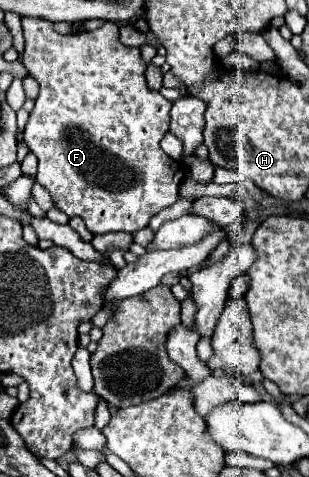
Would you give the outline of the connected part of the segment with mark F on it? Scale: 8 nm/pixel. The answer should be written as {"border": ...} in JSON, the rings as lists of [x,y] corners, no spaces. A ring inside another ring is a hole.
{"border":[[[21,17],[21,25],[23,25],[23,37],[25,37],[25,49],[23,49],[23,65],[27,67],[29,75],[33,79],[37,79],[39,83],[39,97],[35,99],[35,107],[29,115],[29,121],[25,125],[25,141],[27,147],[37,155],[39,159],[39,167],[37,167],[37,175],[35,181],[39,185],[43,185],[49,195],[53,197],[53,203],[59,211],[67,213],[69,217],[81,217],[87,225],[87,229],[95,235],[95,233],[111,233],[111,231],[127,231],[127,233],[137,233],[139,229],[147,227],[151,217],[157,215],[161,209],[173,205],[177,201],[179,195],[179,185],[185,177],[185,165],[179,161],[169,163],[169,157],[161,151],[159,141],[161,137],[167,133],[169,129],[169,109],[171,109],[171,101],[167,101],[161,93],[157,91],[149,91],[149,87],[145,85],[145,63],[141,59],[139,49],[133,47],[125,47],[119,41],[119,27],[115,23],[103,23],[99,29],[95,31],[83,31],[83,33],[75,33],[75,35],[59,35],[53,29],[53,23],[47,19],[33,19],[33,17]]]}

